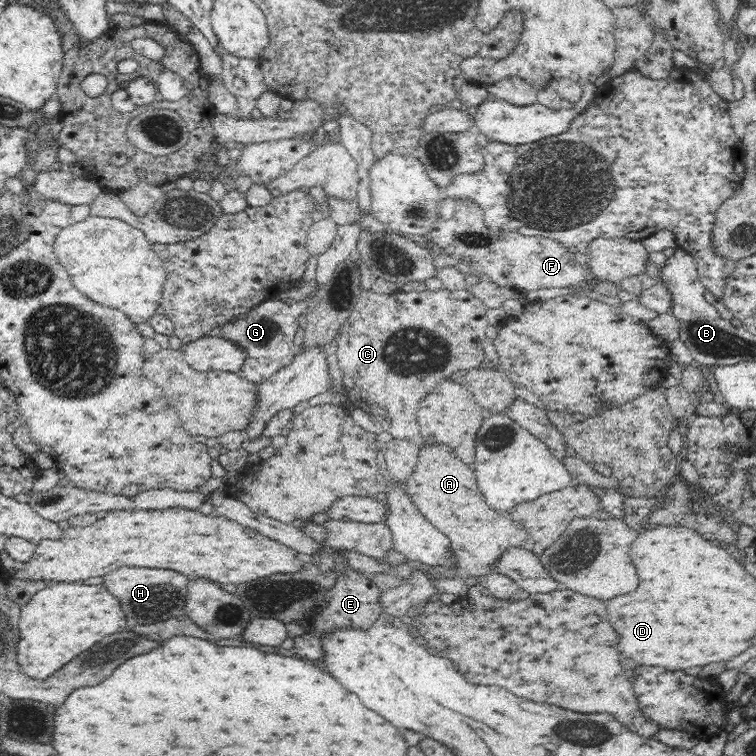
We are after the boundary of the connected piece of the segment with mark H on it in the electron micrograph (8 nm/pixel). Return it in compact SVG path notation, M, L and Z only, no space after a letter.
M116 568L102 576L104 588L118 598L122 612L127 620L127 629L134 630L136 626L148 626L164 622L169 618L184 614L186 602L186 584L188 576L182 576L172 570L156 570L156 568Z

